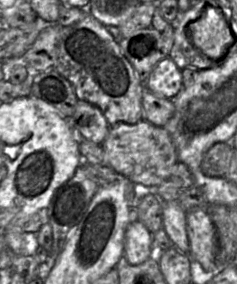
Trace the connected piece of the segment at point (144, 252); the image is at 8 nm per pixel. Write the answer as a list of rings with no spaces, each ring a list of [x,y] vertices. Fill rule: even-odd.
[[[138,219],[126,228],[123,257],[131,265],[138,265],[153,256],[151,233]]]

